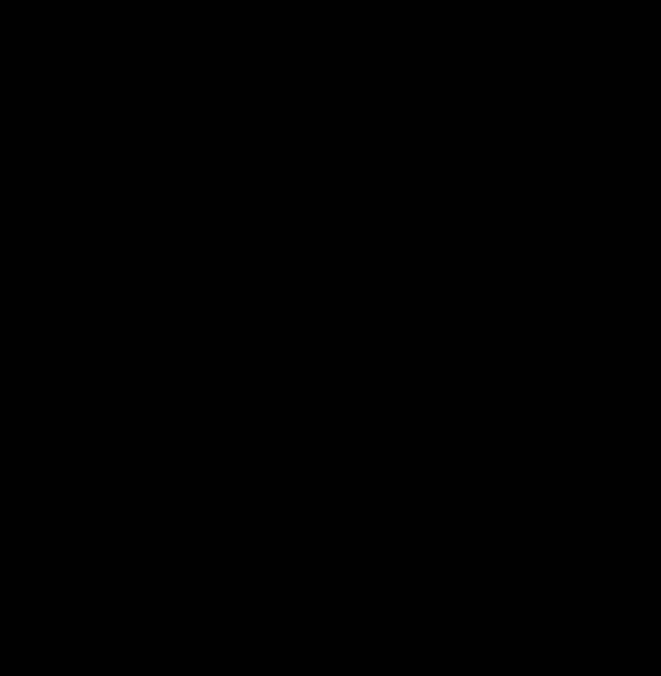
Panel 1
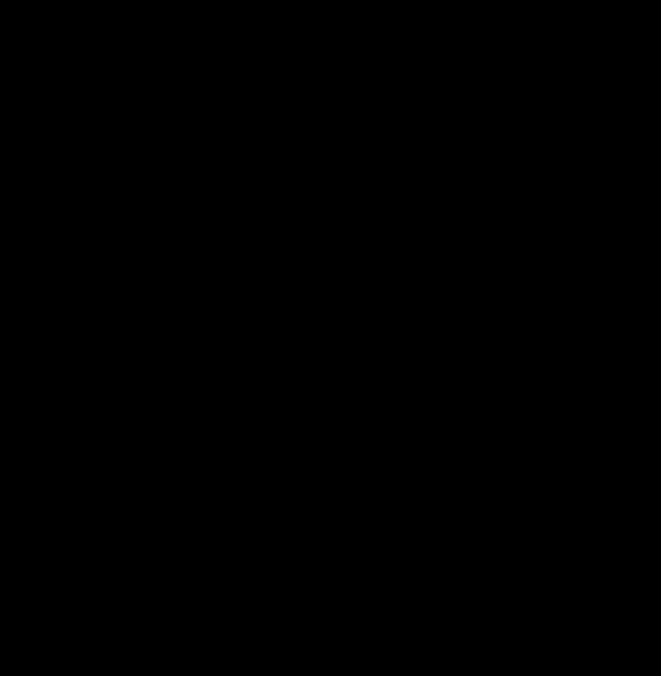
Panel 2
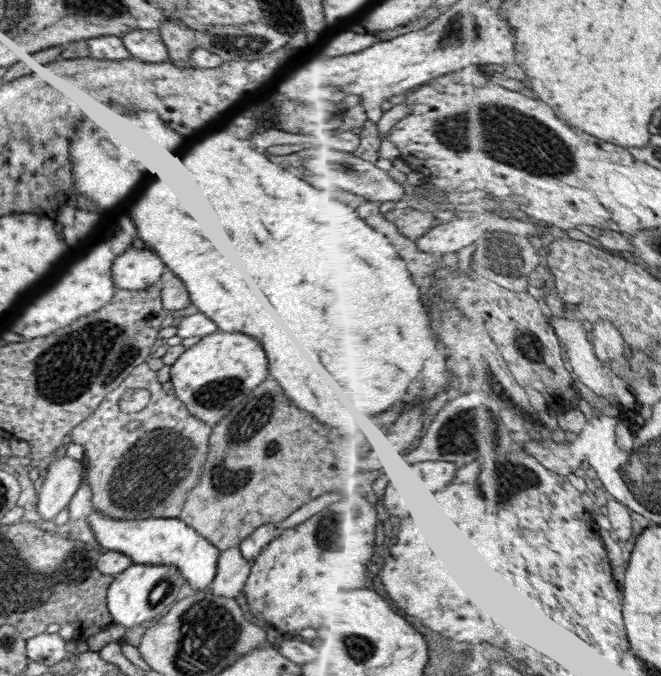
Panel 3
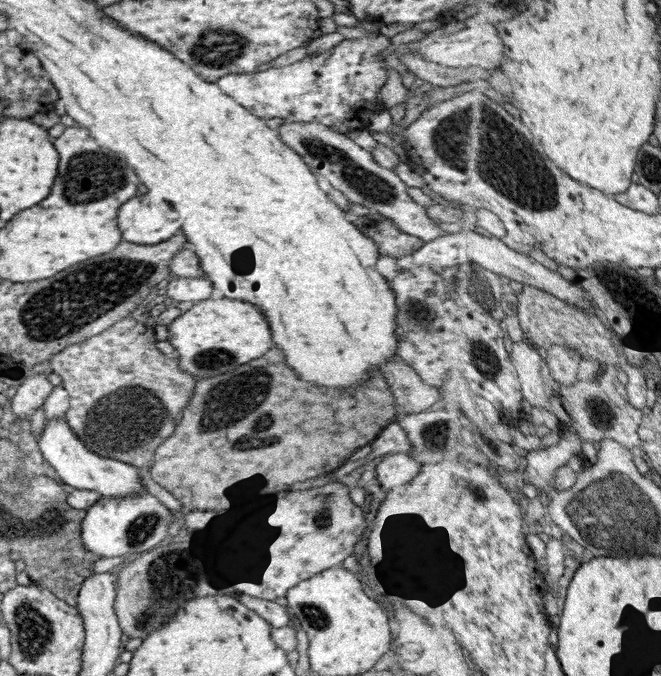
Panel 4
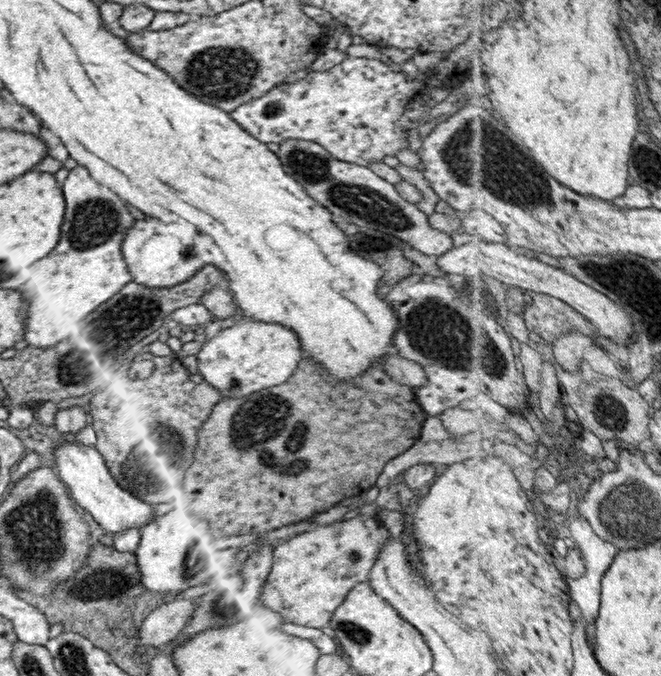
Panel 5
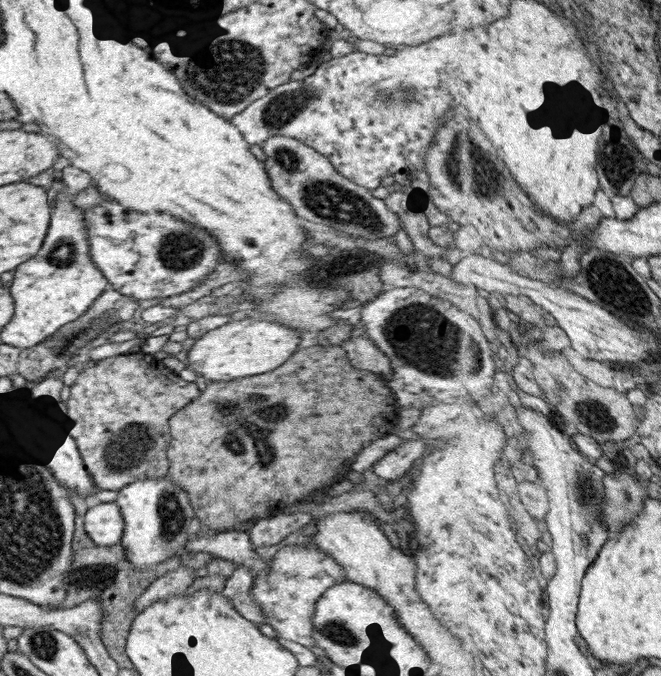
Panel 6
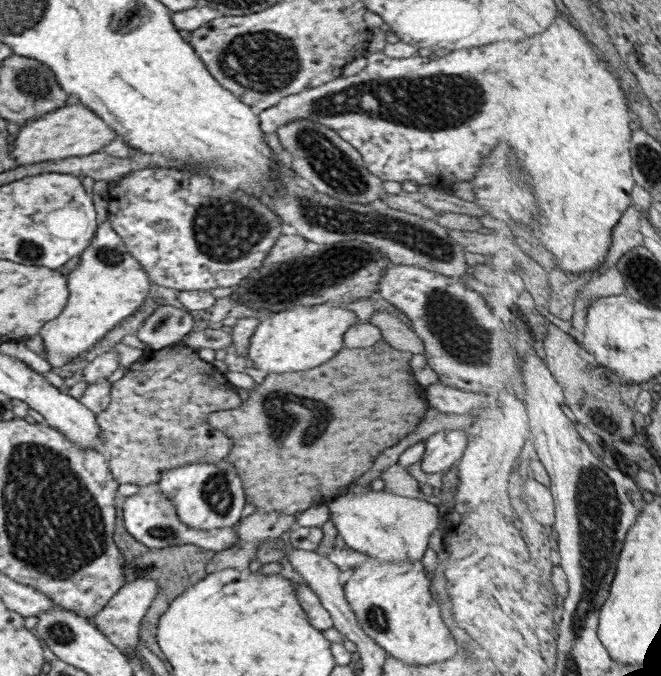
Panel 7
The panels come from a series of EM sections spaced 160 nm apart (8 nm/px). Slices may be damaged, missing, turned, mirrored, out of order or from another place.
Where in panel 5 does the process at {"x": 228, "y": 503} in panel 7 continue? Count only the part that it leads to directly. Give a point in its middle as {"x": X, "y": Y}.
{"x": 177, "y": 551}

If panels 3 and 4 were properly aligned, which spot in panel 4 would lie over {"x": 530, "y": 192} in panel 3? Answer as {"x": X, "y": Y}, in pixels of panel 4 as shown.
{"x": 516, "y": 225}

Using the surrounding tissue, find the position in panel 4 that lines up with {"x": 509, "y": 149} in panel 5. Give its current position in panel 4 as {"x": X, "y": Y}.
{"x": 507, "y": 138}

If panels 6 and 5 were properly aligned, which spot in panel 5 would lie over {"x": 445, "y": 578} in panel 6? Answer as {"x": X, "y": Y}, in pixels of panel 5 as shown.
{"x": 455, "y": 568}

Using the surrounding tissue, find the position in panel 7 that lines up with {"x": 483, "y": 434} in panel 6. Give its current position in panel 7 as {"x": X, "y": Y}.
{"x": 513, "y": 440}

